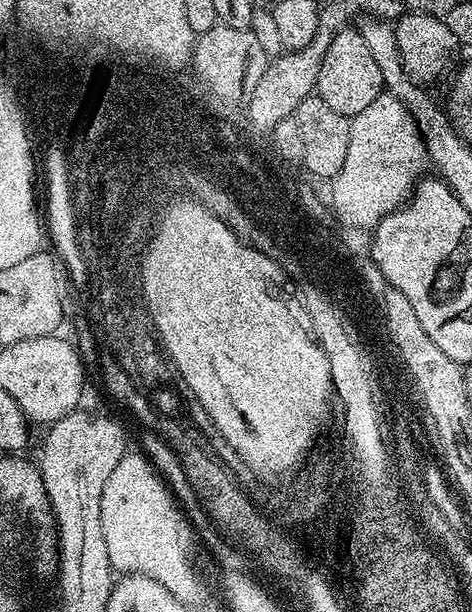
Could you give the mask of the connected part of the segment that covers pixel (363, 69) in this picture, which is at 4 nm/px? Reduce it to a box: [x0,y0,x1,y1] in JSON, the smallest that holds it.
[315,26,384,118]

